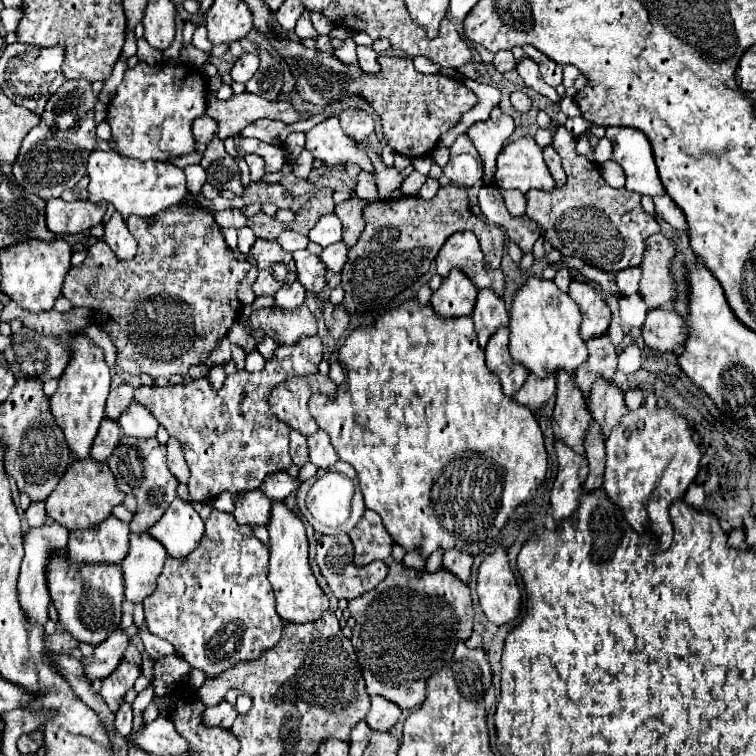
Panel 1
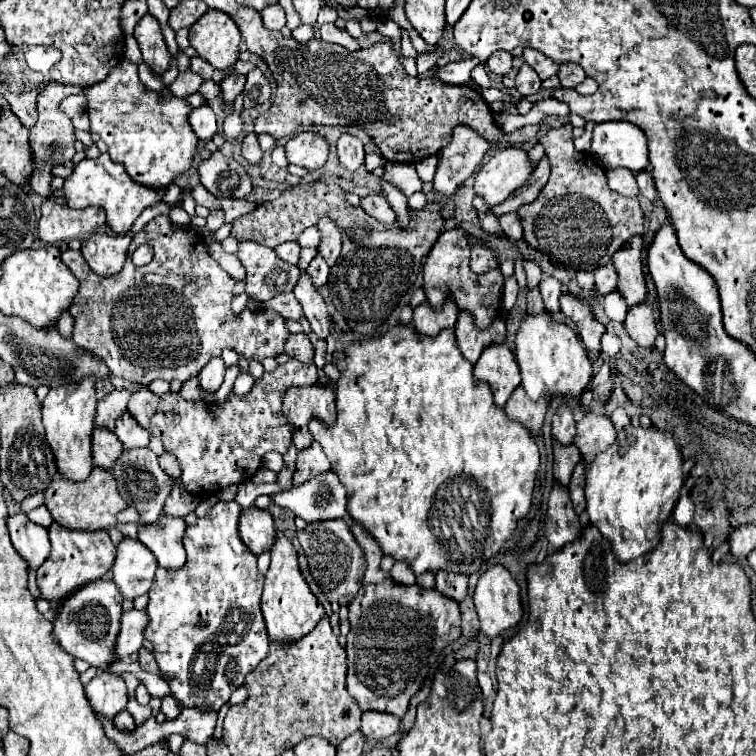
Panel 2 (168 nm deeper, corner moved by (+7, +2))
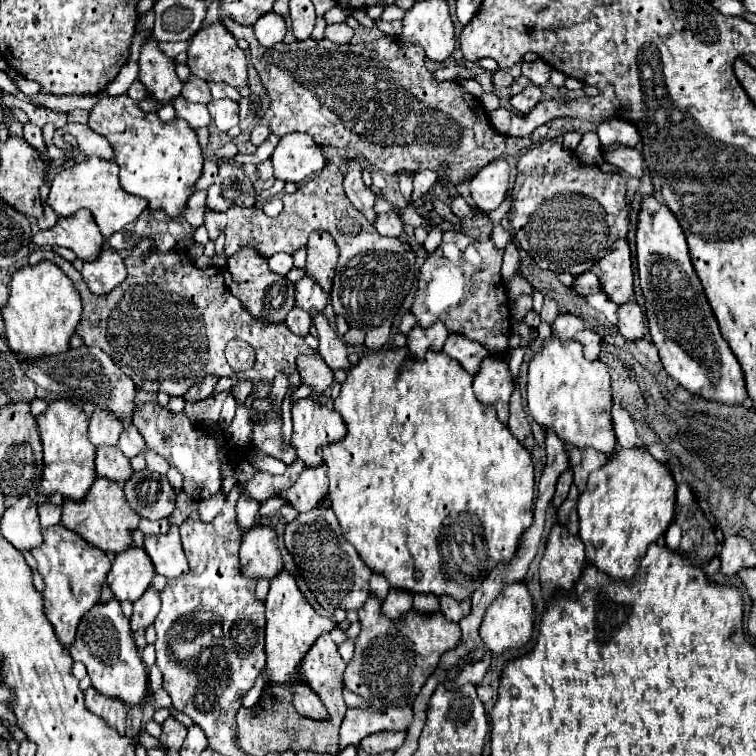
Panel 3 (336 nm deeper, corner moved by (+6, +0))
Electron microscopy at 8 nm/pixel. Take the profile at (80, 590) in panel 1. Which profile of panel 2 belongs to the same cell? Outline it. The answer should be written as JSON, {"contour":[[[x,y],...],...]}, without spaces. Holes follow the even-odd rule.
{"contour":[[[98,578],[96,582],[88,582],[80,590],[74,590],[66,598],[66,602],[60,604],[60,610],[54,612],[52,622],[54,636],[68,654],[90,662],[98,670],[104,670],[114,660],[112,646],[120,630],[120,616],[122,616],[120,590],[110,578]]]}

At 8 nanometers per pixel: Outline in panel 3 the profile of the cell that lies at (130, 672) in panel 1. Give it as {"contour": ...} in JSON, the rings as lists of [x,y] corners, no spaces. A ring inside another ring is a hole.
{"contour":[[[89,688],[85,692],[85,708],[93,714],[97,714],[99,718],[105,720],[105,724],[109,724],[109,728],[117,730],[121,736],[125,736],[125,716],[127,716],[127,708],[123,702],[115,700],[115,698],[107,698],[103,694],[99,694],[95,688]]]}

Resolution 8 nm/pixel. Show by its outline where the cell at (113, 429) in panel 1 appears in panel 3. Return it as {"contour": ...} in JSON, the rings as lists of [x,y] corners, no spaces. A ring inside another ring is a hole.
{"contour":[[[101,446],[97,448],[95,458],[95,470],[99,478],[107,478],[119,484],[125,484],[129,476],[133,476],[133,468],[129,460],[123,456],[123,452],[117,446]]]}

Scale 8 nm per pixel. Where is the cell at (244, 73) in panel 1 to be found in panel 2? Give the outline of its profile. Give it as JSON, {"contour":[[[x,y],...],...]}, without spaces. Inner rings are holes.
{"contour":[[[240,72],[228,74],[228,76],[222,80],[224,100],[226,100],[226,102],[232,102],[232,100],[244,90],[244,82],[246,82],[246,76],[244,76],[244,74],[240,74]]]}

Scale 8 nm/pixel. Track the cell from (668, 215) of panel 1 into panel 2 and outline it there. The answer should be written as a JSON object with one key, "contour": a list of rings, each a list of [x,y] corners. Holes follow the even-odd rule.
{"contour":[[[640,172],[640,174],[636,174],[636,182],[638,182],[638,188],[640,188],[640,194],[642,194],[644,198],[648,198],[652,204],[656,204],[658,192],[656,192],[652,174],[650,174],[650,172]]]}

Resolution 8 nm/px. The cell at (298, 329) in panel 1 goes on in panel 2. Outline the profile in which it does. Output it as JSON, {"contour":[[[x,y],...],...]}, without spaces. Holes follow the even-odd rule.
{"contour":[[[300,332],[300,334],[288,336],[288,342],[284,342],[284,352],[290,358],[296,358],[300,362],[310,362],[314,356],[314,346],[310,344],[308,336],[304,332]]]}

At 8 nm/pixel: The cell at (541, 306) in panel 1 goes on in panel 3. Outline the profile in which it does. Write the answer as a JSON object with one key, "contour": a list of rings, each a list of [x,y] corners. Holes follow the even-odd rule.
{"contour":[[[549,338],[539,354],[533,354],[533,360],[529,364],[529,380],[527,380],[527,406],[533,420],[543,426],[545,430],[555,430],[555,434],[577,448],[595,448],[597,452],[611,458],[615,454],[617,438],[611,422],[611,378],[607,372],[607,366],[601,360],[587,362],[583,356],[583,346],[575,340],[555,340]]]}

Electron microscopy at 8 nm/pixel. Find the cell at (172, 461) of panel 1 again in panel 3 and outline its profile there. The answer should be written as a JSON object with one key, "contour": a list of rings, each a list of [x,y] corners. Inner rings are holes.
{"contour":[[[145,450],[143,456],[145,456],[145,462],[147,462],[147,470],[149,470],[149,472],[155,472],[155,474],[167,474],[169,464],[167,464],[161,456],[157,456],[157,452]]]}

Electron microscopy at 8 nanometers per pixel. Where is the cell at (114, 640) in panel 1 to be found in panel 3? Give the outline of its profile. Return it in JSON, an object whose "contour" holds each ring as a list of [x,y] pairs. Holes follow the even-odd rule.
{"contour":[[[151,586],[145,590],[145,594],[133,602],[133,616],[131,616],[131,630],[139,630],[139,628],[147,628],[155,616],[159,614],[161,608],[161,598],[159,592]]]}

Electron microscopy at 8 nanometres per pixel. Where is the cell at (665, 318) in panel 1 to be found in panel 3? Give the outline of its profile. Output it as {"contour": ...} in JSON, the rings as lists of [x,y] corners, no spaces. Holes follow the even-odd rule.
{"contour":[[[631,300],[629,304],[621,304],[619,310],[617,310],[617,318],[619,318],[617,328],[627,340],[643,338],[643,334],[645,334],[645,316],[643,316],[641,306],[635,300]]]}

